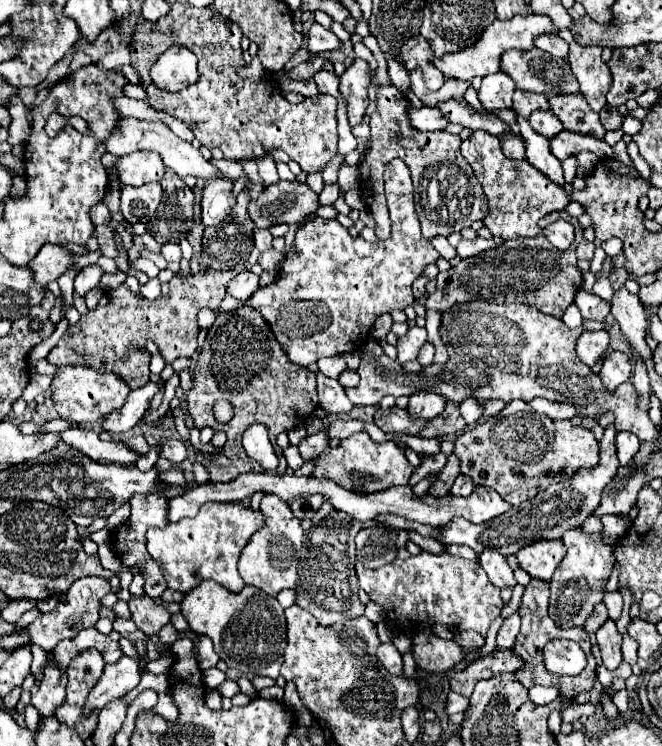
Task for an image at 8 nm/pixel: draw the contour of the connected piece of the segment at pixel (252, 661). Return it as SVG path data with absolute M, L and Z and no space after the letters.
M205 580L183 596L181 614L195 634L203 634L213 640L217 656L225 660L229 668L241 672L249 680L255 676L279 676L287 626L283 608L275 598L265 596L265 592L251 586L233 594L227 588L221 588L221 584Z

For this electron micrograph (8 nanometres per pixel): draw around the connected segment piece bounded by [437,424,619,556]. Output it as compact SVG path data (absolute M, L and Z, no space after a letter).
M609 424L605 428L603 438L599 440L601 464L597 466L597 470L581 470L581 472L577 472L577 476L569 478L563 484L561 482L551 484L545 492L541 492L533 500L527 500L521 506L511 508L509 512L497 516L497 520L489 520L479 526L473 526L467 520L453 520L453 524L447 524L443 528L443 534L437 536L437 540L443 544L465 544L465 546L473 548L477 554L493 548L503 556L515 554L523 546L529 546L539 540L559 540L563 536L563 532L567 532L571 528L579 528L583 524L583 520L587 516L591 516L593 508L597 508L597 504L601 500L603 486L609 484L609 480L615 476L615 472L619 468L619 458L617 458L617 450L615 450L615 436L617 436L617 428L613 424Z

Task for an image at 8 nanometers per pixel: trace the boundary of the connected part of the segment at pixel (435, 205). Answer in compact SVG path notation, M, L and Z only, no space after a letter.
M383 84L377 88L377 110L371 114L371 146L363 162L359 162L359 190L371 216L375 218L375 234L379 240L385 240L391 235L391 221L383 194L383 168L393 158L401 158L411 170L415 186L415 208L421 222L421 232L427 240L435 236L449 236L451 232L459 232L471 226L475 220L483 220L487 216L483 188L473 176L469 164L463 160L459 144L461 138L445 130L419 132L411 128L407 120L405 96L393 84Z

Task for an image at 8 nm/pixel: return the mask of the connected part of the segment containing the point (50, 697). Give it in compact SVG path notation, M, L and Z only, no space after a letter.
M47 664L39 690L31 696L31 704L37 708L41 720L55 716L55 710L59 706L63 706L65 686L67 686L67 674L57 672L57 668L53 668L53 664Z

